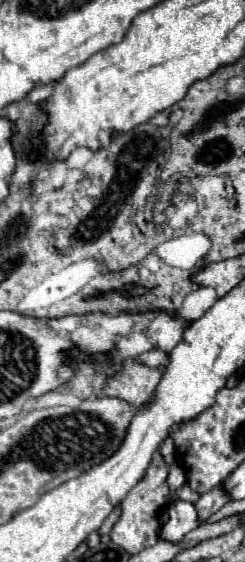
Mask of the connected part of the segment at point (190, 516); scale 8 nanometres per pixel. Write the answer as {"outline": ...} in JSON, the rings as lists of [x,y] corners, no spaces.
{"outline":[[[177,499],[175,503],[169,505],[169,521],[161,525],[159,539],[169,543],[179,543],[197,525],[199,525],[199,519],[193,503]]]}

